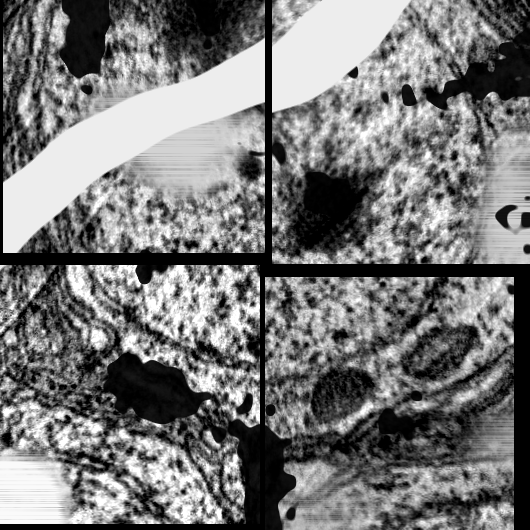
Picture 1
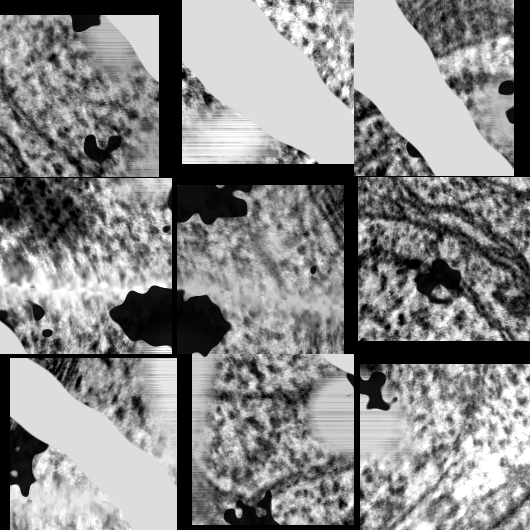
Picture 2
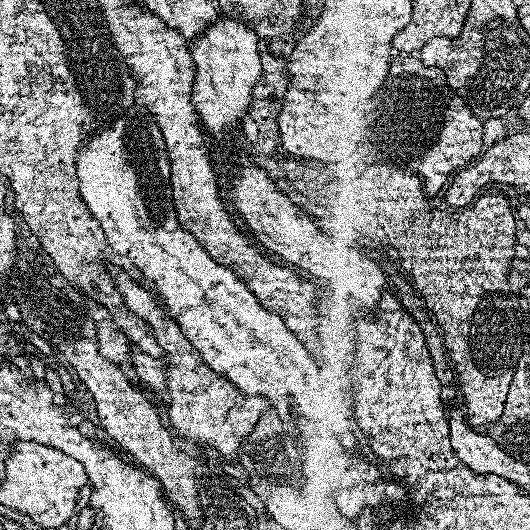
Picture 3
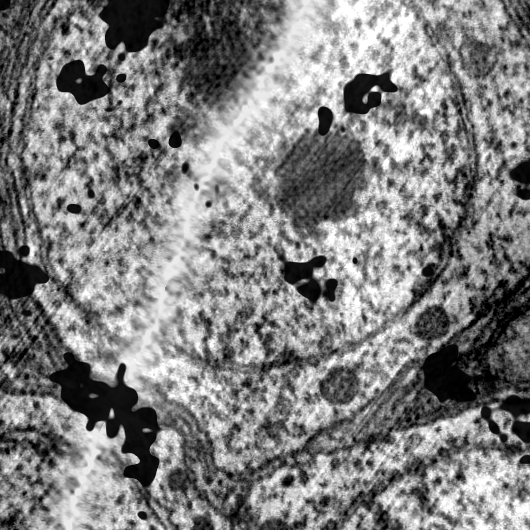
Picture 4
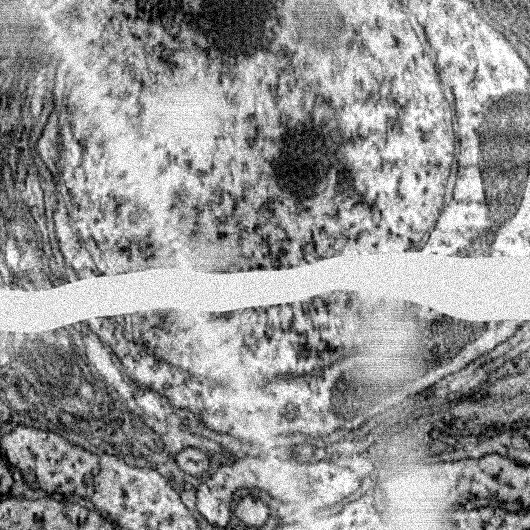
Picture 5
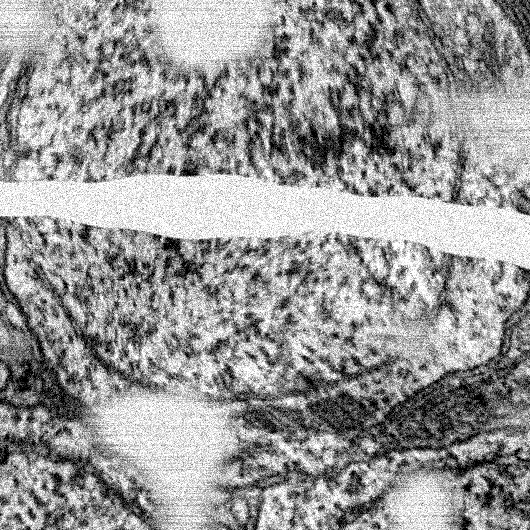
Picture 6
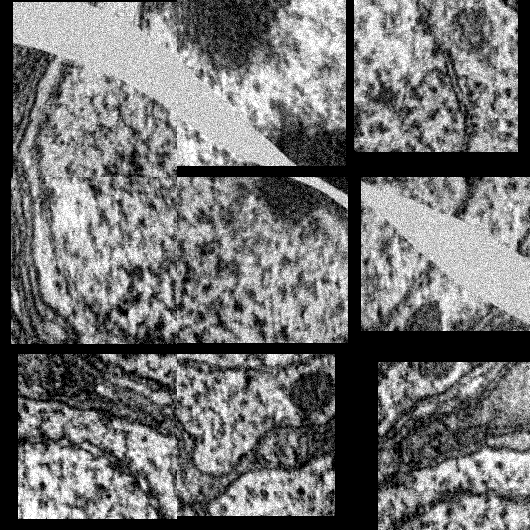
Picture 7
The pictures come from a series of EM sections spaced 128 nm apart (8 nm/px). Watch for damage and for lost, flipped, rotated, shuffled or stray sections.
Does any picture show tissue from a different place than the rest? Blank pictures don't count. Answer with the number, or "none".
3

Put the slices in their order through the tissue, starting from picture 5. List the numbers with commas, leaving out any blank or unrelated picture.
5, 1, 7, 4, 2, 6

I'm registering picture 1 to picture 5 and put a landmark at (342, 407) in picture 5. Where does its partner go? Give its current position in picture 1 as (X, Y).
(334, 400)

